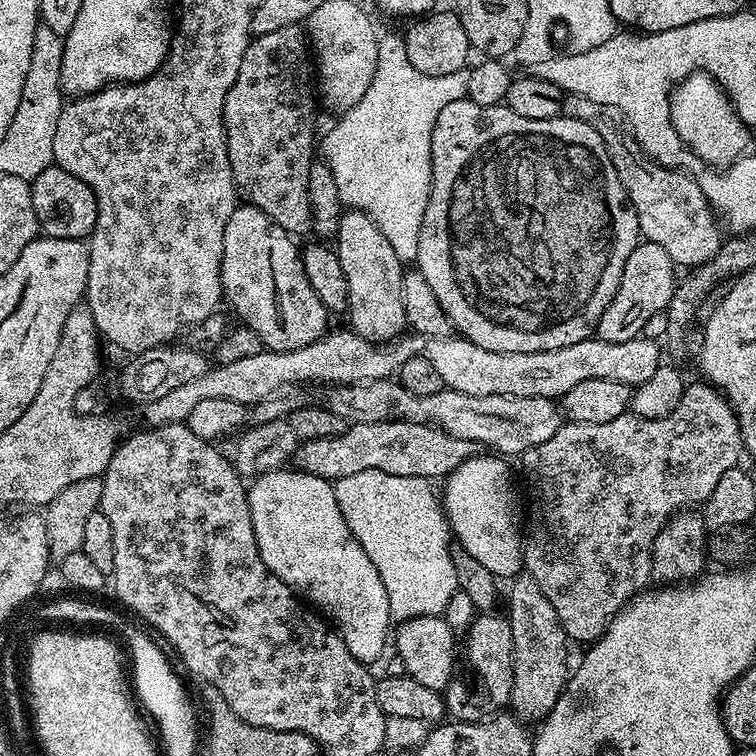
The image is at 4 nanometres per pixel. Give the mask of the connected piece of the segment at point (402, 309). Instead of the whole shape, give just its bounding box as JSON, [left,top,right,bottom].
[334,210,406,344]

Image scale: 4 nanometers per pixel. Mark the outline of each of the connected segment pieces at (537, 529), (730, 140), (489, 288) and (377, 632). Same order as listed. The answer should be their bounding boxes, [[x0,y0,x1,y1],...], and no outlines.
[[522,382,745,642],[670,70,750,165],[414,98,641,352],[247,466,394,665]]

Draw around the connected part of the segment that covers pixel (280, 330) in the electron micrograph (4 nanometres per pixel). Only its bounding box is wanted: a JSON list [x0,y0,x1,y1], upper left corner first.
[220,202,330,352]

